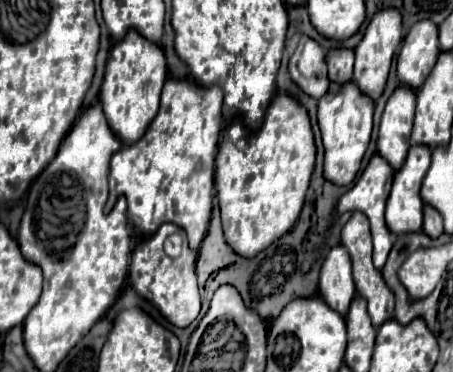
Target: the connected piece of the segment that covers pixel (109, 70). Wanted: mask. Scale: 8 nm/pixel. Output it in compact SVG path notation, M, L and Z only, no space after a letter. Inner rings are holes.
M130 30L126 38L112 48L106 66L106 76L100 88L100 104L104 108L108 126L124 142L124 146L138 142L138 138L142 138L142 134L148 130L150 122L158 112L164 82L166 58L162 50L154 42L140 36L136 30Z

